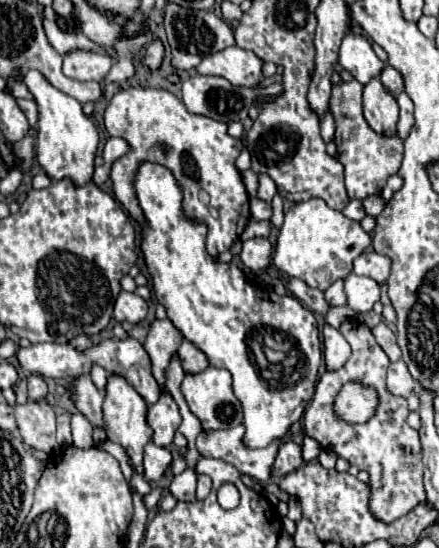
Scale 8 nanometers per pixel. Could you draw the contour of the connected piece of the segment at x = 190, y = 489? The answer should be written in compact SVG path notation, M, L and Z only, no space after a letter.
M185 468L179 476L173 478L169 490L175 496L175 500L183 502L195 502L195 484L197 484L197 474L191 468Z

